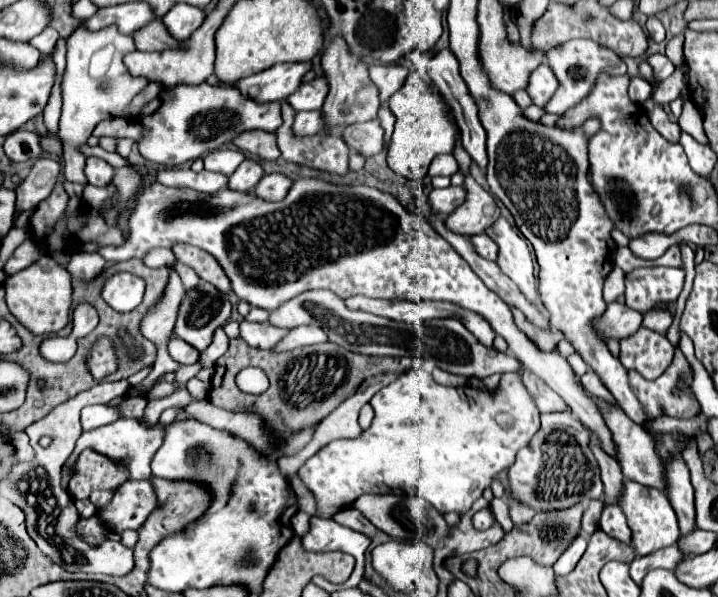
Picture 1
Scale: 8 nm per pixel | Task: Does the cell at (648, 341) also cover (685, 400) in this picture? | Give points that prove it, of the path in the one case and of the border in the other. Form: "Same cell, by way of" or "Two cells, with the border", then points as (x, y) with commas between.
Two cells, with the border (628, 371), (637, 371), (641, 376), (643, 376), (645, 380), (655, 381), (671, 365), (674, 356), (674, 348)

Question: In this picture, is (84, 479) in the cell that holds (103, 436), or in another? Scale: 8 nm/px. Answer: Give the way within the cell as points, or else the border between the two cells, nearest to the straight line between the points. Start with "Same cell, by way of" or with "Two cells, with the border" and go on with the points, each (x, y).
Two cells, with the border (77, 464), (78, 457), (84, 451), (93, 449), (108, 456), (110, 459), (126, 460), (130, 479)

